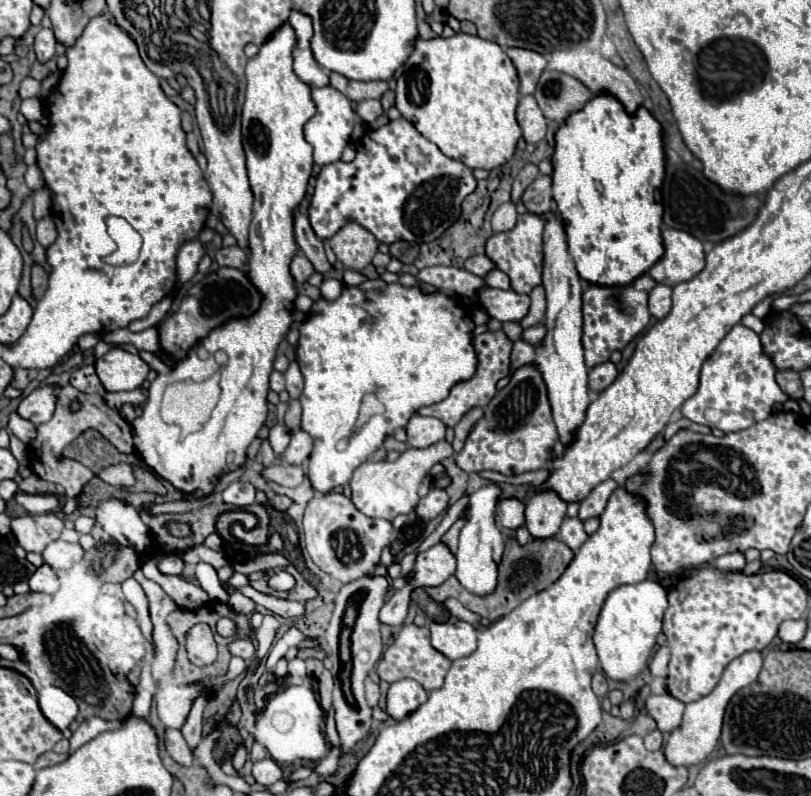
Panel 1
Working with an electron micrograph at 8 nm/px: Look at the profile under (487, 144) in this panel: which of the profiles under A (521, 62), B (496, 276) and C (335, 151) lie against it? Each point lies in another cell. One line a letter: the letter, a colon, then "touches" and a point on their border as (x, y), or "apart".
A: touches (515, 69)
B: apart
C: apart

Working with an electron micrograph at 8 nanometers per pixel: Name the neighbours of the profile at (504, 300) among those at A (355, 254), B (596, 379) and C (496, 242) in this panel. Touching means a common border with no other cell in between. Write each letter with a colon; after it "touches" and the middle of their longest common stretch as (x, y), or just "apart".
A: apart
B: apart
C: touches (520, 293)

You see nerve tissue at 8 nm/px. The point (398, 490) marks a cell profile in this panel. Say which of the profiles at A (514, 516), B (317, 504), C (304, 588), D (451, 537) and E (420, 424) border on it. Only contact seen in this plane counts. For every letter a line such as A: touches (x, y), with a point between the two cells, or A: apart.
A: apart
B: touches (365, 513)
C: apart
D: apart
E: touches (424, 447)

